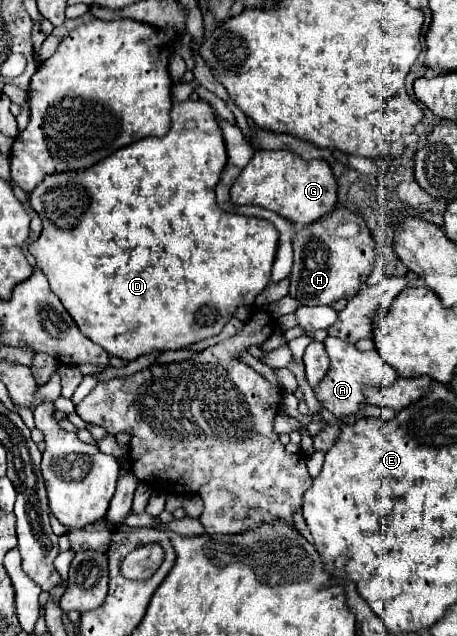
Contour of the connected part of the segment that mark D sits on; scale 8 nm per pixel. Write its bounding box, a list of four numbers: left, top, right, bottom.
[29,100,279,361]

